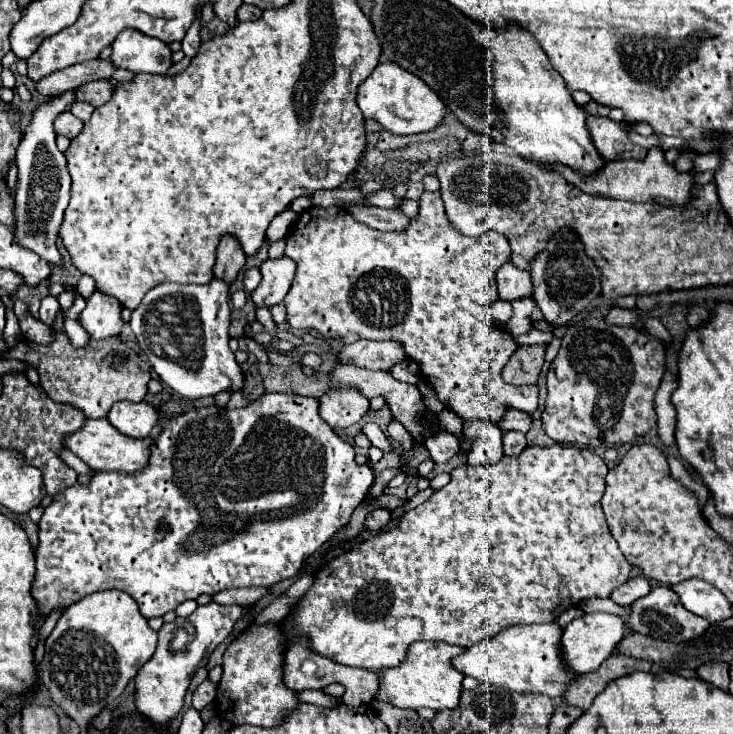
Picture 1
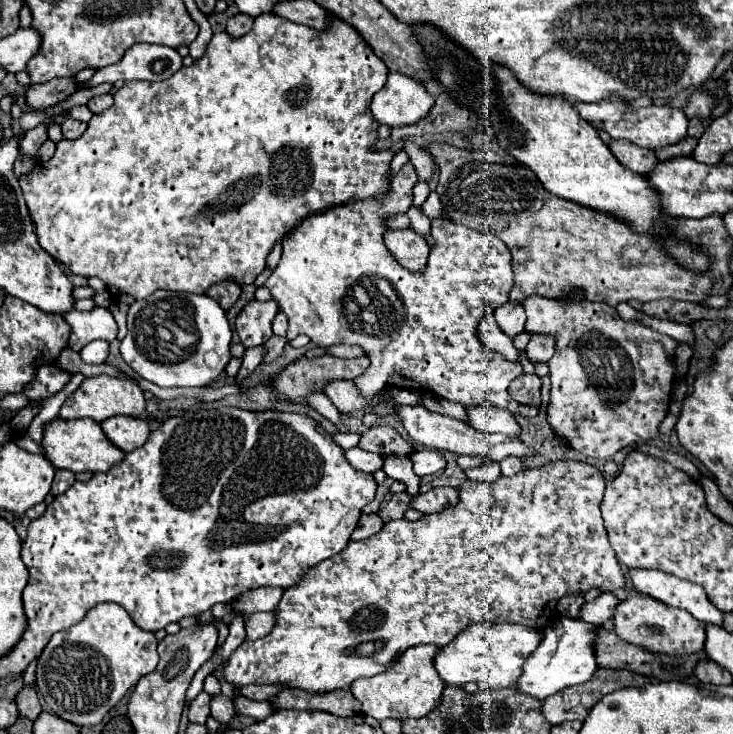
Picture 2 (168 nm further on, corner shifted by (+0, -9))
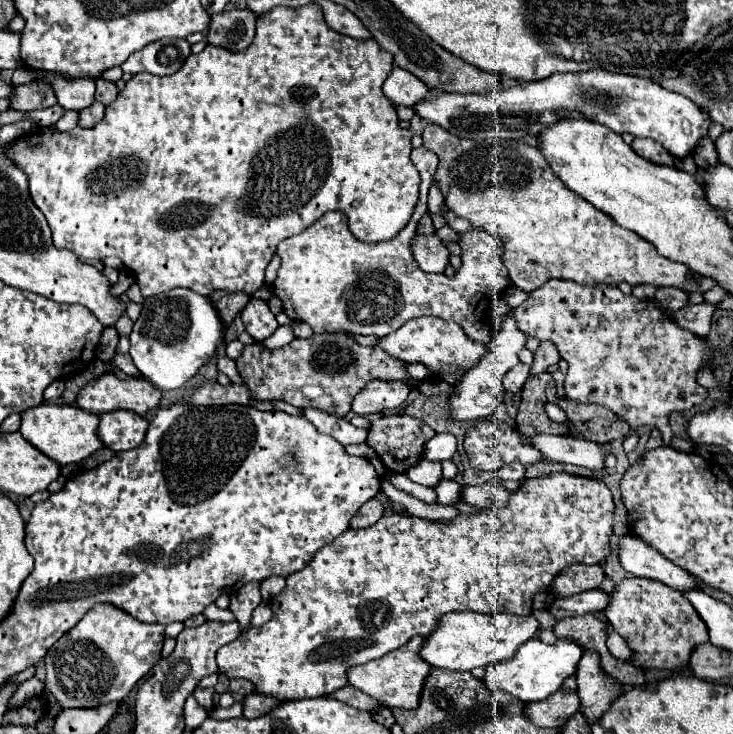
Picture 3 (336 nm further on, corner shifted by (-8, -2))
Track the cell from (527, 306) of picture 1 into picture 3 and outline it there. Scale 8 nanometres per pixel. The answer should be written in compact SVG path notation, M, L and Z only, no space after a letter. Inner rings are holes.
M432 122L424 128L422 138L424 146L432 150L440 160L434 180L444 194L444 202L456 216L466 218L470 224L474 224L474 228L484 228L504 242L504 264L516 288L532 292L552 278L576 280L578 284L652 284L656 288L670 286L670 280L690 280L690 290L696 292L708 292L716 286L716 282L712 282L710 278L694 278L690 270L684 268L684 264L664 258L648 240L640 238L632 230L618 226L608 214L600 212L598 208L588 204L588 200L568 190L552 174L548 162L536 146L528 146L516 140L464 140L452 136L448 130Z

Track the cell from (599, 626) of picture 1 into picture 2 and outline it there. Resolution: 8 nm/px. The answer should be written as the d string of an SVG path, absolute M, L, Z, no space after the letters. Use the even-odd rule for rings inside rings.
M558 617L546 627L546 635L536 647L532 655L522 665L522 675L518 679L518 691L524 695L530 695L534 699L544 701L546 697L572 687L586 683L592 673L596 671L596 655L592 649L596 637L596 627L590 623L584 623L580 619L570 619L570 617Z

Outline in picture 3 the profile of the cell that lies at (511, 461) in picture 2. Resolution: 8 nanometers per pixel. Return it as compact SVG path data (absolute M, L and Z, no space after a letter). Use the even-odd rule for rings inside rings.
M512 462L512 464L504 466L504 468L500 468L498 476L504 478L504 480L518 480L520 482L520 480L524 480L524 472L526 472L526 466L524 464Z

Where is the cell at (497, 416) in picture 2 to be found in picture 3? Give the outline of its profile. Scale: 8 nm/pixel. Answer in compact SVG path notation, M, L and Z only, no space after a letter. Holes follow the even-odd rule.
M506 316L504 324L502 324L502 332L494 336L494 340L490 342L488 354L474 366L470 368L464 378L460 380L460 384L456 384L454 394L450 396L450 408L456 420L470 420L470 422L478 422L484 418L490 418L492 412L504 402L504 388L502 388L502 378L506 374L506 370L510 366L518 364L518 352L520 348L526 346L526 336L520 332L520 328L516 328L516 320L514 316Z

